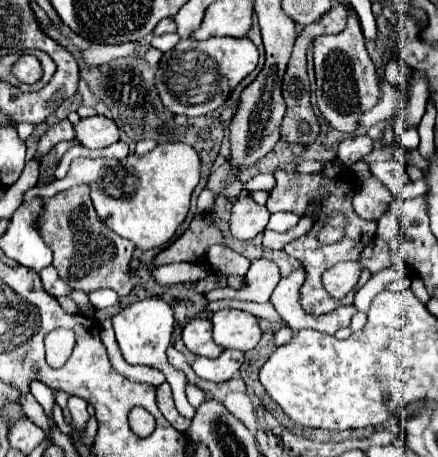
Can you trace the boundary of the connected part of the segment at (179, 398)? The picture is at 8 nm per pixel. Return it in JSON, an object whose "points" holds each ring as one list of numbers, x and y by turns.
{"points":[[148,297,142,301,136,301,130,309,120,311,116,315,110,317,114,333,116,333,116,341,118,347,122,351,122,357,126,359,126,363,130,365,148,365,148,367,156,367,166,375,166,381,172,387,174,393,174,403,180,415,192,419,194,417,194,409,188,405,186,399,186,375,178,369,174,369,166,357,166,349,170,347,172,341,172,327,174,327,174,315,172,315,172,307,160,299,160,297]]}

